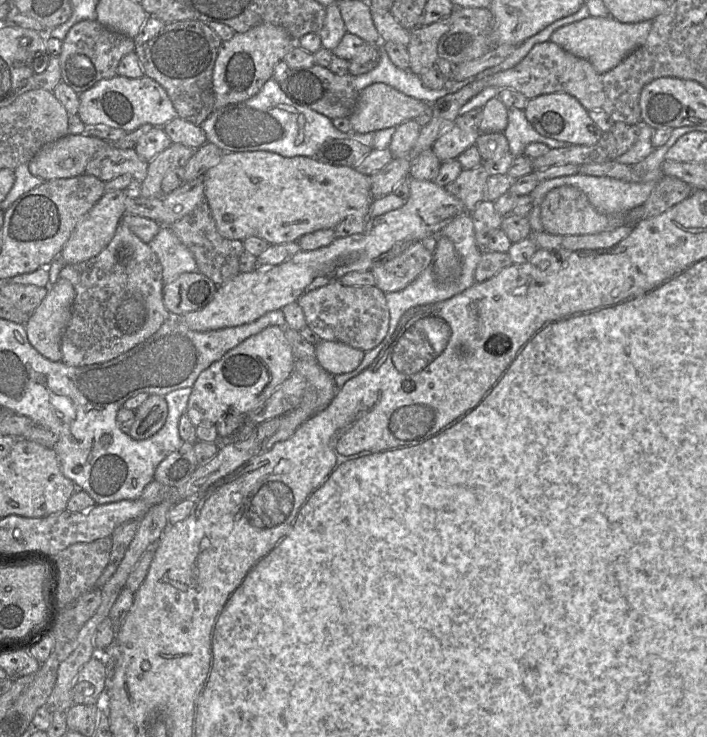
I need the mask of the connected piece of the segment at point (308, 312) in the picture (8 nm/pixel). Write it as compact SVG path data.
M333 281L303 294L296 301L304 313L306 326L319 340L347 344L362 351L377 346L389 327L389 310L385 293L374 286L344 286Z

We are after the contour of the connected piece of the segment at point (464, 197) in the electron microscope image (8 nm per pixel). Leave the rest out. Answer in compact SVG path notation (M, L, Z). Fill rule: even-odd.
M480 164L473 169L462 170L456 180L444 188L458 198L463 203L465 212L470 214L484 200L485 185L488 178L489 174L485 167Z

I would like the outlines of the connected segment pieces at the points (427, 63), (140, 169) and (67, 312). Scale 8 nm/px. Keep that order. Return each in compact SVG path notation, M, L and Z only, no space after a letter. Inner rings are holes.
M450 17L443 18L426 26L417 26L410 31L407 50L409 70L420 75L425 69L435 65L438 58L437 44L450 27Z
M109 143L90 159L85 174L107 182L120 175L130 175L135 184L141 183L146 175L149 162L141 159L134 148L119 149Z
M60 278L32 312L25 330L30 344L46 359L62 362L60 344L71 316L75 291L70 281Z

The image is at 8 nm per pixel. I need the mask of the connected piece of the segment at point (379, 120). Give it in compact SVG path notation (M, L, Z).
M373 83L359 92L355 109L349 119L354 132L375 132L413 120L429 105L388 84Z

